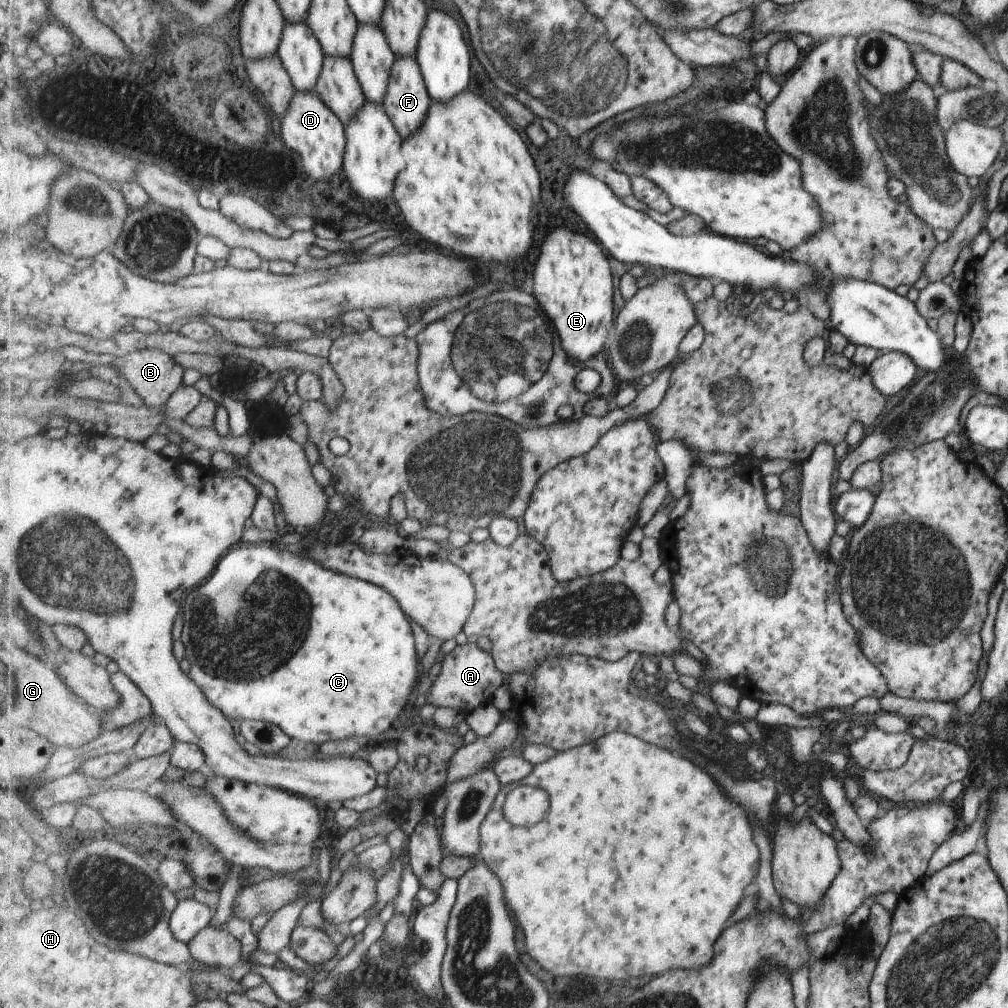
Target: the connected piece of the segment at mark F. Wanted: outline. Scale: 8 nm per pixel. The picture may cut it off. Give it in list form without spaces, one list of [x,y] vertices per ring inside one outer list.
[[[396,56],[396,65],[393,66],[392,83],[389,84],[388,97],[385,99],[384,110],[388,112],[389,119],[403,136],[404,140],[413,138],[425,128],[429,113],[432,112],[433,100],[429,94],[428,84],[421,71],[420,64],[413,56]]]

